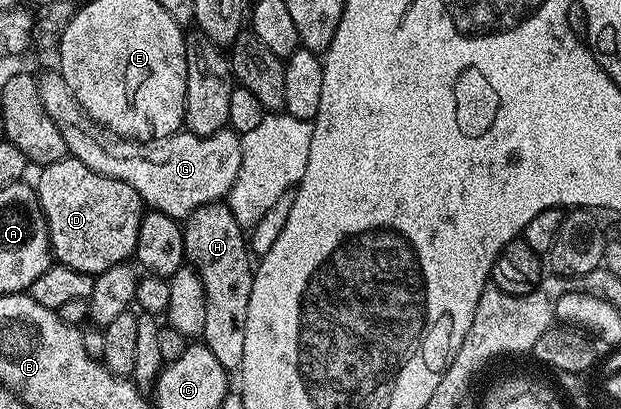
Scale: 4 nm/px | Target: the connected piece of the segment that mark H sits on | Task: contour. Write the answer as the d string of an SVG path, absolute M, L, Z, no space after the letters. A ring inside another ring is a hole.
M225 201L213 202L207 206L196 208L184 222L186 235L186 256L189 265L198 271L200 280L206 289L206 311L204 312L204 328L201 341L220 360L220 364L228 372L241 371L244 360L244 328L248 320L248 300L252 296L255 267L252 265L252 255L248 249L248 238L244 229L238 225Z

